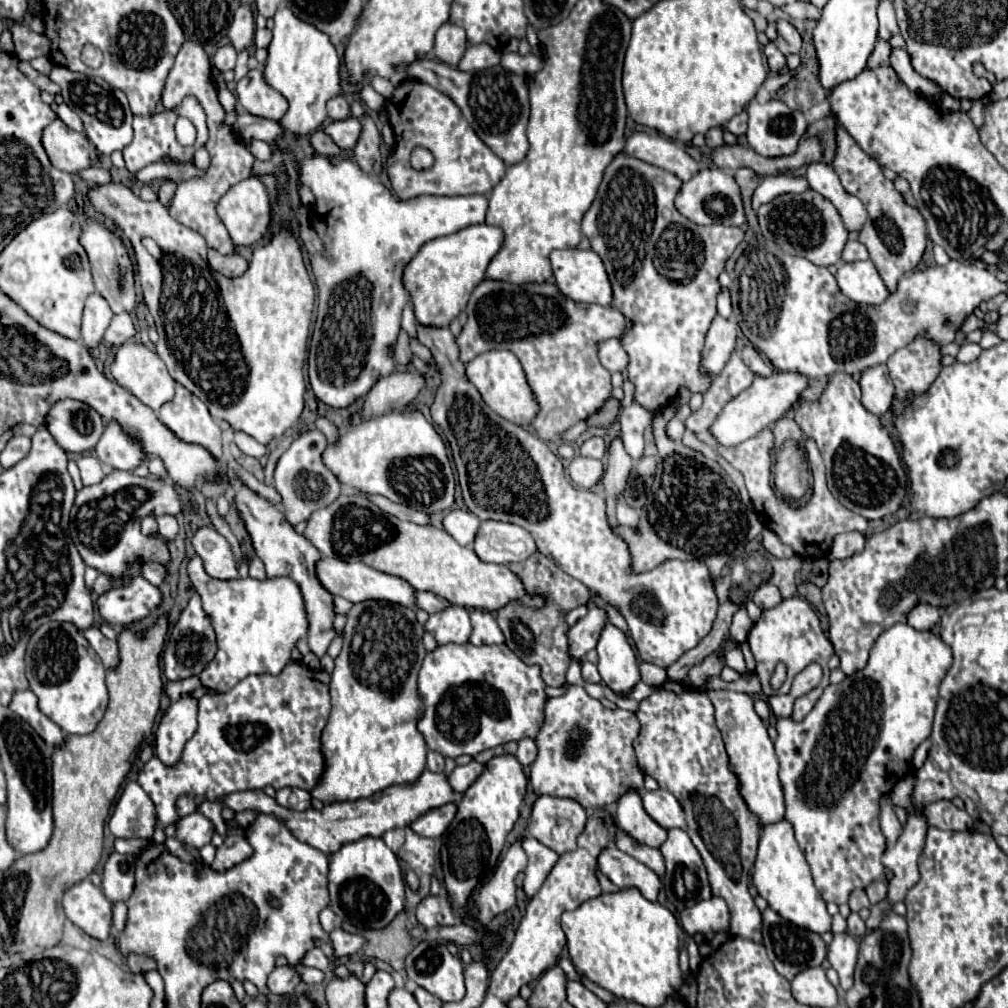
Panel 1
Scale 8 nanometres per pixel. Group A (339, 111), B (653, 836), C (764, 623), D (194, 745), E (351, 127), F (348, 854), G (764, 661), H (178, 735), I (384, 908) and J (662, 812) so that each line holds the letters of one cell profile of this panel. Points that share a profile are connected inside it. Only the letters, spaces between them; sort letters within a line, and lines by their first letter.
A
B
C G
D
E
F I
H
J

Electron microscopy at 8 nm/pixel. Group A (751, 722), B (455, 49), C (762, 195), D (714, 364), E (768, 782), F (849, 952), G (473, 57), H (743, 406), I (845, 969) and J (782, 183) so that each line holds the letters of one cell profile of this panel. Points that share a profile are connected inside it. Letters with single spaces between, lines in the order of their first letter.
A E
B
C J
D
F I
G
H

